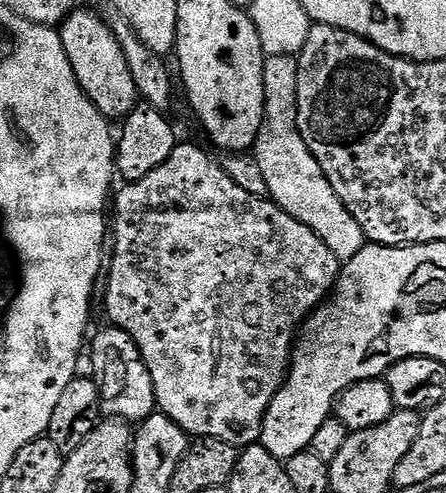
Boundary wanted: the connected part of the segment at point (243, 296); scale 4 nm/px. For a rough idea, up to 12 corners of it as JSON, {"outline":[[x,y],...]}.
{"outline":[[198,146],[113,199],[106,314],[261,439],[337,258]]}

